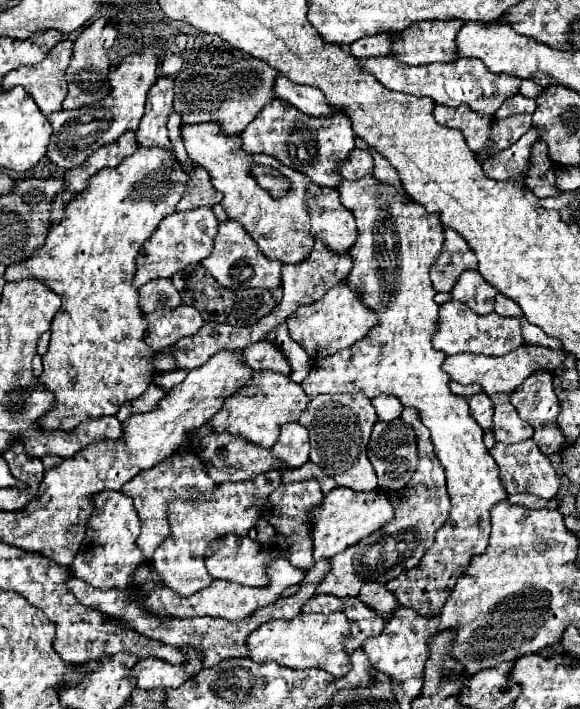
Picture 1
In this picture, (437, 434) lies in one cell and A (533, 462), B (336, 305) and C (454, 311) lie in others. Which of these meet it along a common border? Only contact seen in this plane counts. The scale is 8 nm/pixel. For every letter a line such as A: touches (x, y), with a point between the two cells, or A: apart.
A: touches (499, 471)
B: touches (366, 333)
C: touches (435, 332)

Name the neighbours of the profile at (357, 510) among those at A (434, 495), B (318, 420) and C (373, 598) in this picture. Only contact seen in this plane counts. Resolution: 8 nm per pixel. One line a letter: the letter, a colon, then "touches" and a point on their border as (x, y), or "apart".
A: touches (371, 532)
B: touches (356, 490)
C: apart

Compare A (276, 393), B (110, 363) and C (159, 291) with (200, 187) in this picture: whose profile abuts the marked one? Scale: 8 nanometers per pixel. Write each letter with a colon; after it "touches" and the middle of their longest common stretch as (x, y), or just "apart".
A: apart
B: touches (184, 190)
C: apart

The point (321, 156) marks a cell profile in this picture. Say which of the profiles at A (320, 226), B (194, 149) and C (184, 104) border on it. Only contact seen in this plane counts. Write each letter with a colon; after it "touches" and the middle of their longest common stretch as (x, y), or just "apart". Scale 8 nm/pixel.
A: touches (323, 185)
B: touches (273, 157)
C: touches (256, 115)

